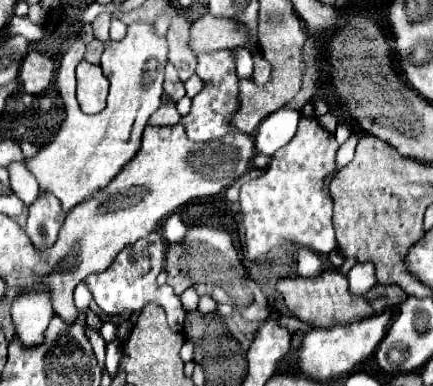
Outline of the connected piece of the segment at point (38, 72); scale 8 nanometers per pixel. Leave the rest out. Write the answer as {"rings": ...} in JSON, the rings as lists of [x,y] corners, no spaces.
{"rings":[[[28,52],[22,60],[18,76],[28,94],[38,94],[54,80],[54,72],[56,66],[52,58],[38,52]]]}

